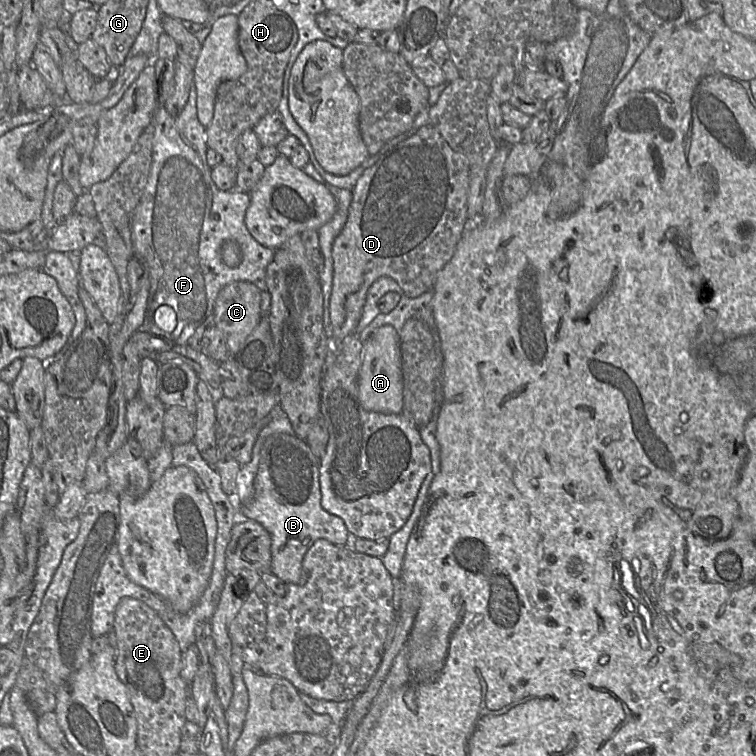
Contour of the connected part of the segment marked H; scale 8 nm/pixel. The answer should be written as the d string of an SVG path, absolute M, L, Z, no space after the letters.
M250 2L237 18L238 43L247 70L241 77L218 86L213 119L206 127L208 148L218 153L222 163L233 169L237 169L239 164L236 153L239 136L246 130L252 130L265 115L277 111L283 94L285 70L299 37L297 26L288 14L260 2Z

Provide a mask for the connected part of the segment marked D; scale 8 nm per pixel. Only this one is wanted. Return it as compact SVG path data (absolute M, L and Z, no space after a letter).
M429 124L429 125L421 126L418 129L411 129L411 131L409 131L408 133L404 133L404 134L399 135L398 137L390 140L377 154L376 161L370 167L365 169L365 171L359 177L354 188L351 190L352 200L351 200L351 204L348 209L346 223L345 223L343 229L341 230L341 232L339 233L339 235L335 238L333 245L332 245L333 281L332 281L332 291L331 291L331 296L330 296L330 301L329 301L329 314L330 314L330 320L331 320L331 337L329 338L329 336L327 335L326 332L325 332L325 335L331 341L332 347L336 347L336 351L338 353L339 353L339 343L341 343L342 340L345 337L347 337L348 335L352 335L355 333L356 327L357 327L359 320L361 318L361 315L362 315L362 310L363 310L363 306L365 303L368 289L375 280L377 280L378 278L380 278L382 276L388 276L388 277L392 278L400 286L400 288L403 292L403 295L408 296L410 298L415 298L417 296L421 296L422 294L433 289L433 286L436 281L436 277L437 277L438 273L451 260L451 258L455 254L457 245L462 238L464 230L466 230L466 222L468 221L468 218L467 218L467 197L468 197L468 189L469 189L469 170L470 170L470 165L469 165L467 159L463 155L453 151L452 148L448 145L448 143L440 135L440 133L435 128L433 128L432 125Z

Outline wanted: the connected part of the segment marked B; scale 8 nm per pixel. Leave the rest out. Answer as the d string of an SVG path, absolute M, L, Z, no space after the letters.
M276 433L276 434L273 434L265 439L263 446L262 446L262 449L261 449L261 453L260 453L258 470L257 470L257 473L256 473L256 476L254 479L254 495L248 503L243 503L240 506L239 514L241 517L258 522L270 534L270 536L271 536L271 566L270 566L269 571L273 575L277 576L279 579L284 581L286 584L303 585L306 583L307 575L303 571L302 561L303 561L303 558L304 558L306 552L313 545L313 543L316 542L317 540L325 539L336 546L348 547L351 545L352 540L362 539L362 538L353 537L349 533L344 521L341 518L328 513L321 506L321 490L320 490L320 483L319 483L319 459L313 453L313 451L310 449L310 447L306 444L306 442L304 440L300 439L296 435L288 435L285 433Z

